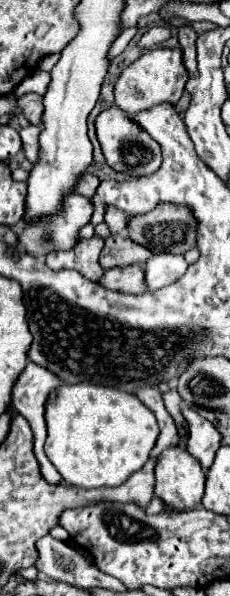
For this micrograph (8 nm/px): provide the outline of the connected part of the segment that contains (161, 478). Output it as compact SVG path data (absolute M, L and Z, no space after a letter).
M167 448L159 454L155 466L155 494L165 500L169 508L193 510L205 490L205 474L199 460L181 448Z

